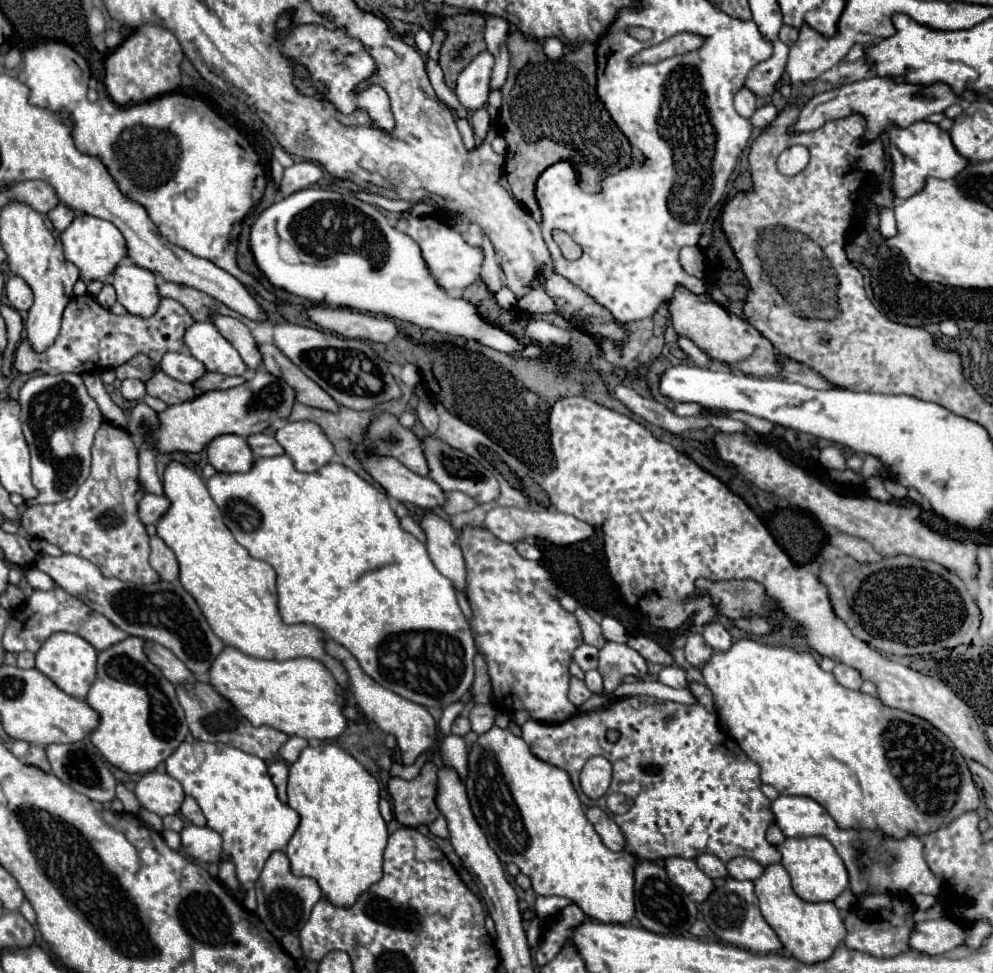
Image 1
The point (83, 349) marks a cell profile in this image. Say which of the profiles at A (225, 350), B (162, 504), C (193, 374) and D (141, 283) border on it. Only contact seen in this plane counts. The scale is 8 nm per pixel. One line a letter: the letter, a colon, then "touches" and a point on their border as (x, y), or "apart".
A: touches (184, 335)
B: apart
C: touches (169, 375)
D: touches (146, 316)

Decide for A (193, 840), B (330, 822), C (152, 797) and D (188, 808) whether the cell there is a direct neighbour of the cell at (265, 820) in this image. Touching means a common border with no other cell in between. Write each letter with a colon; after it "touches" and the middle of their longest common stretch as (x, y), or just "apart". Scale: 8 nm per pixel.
A: touches (221, 839)
B: touches (296, 827)
C: touches (177, 781)
D: touches (199, 807)

